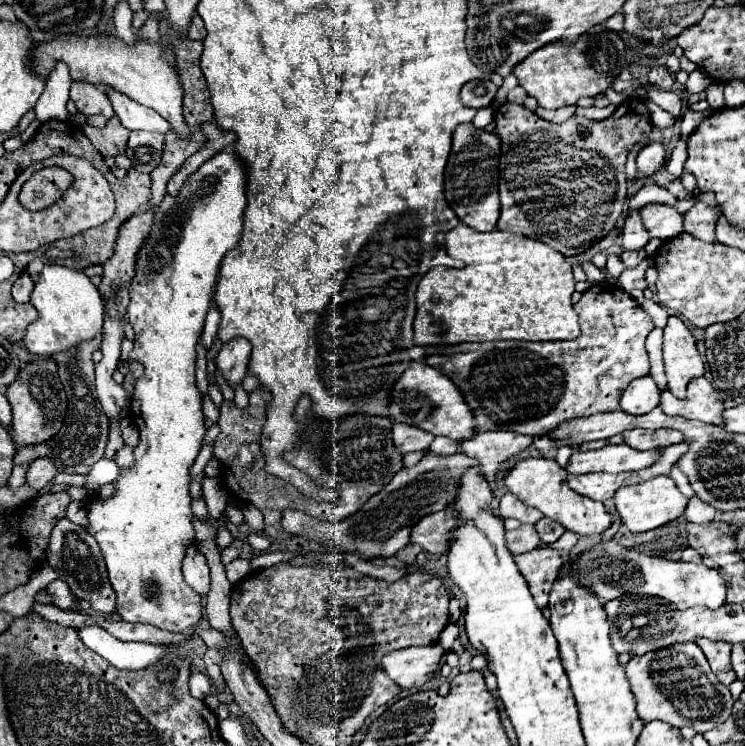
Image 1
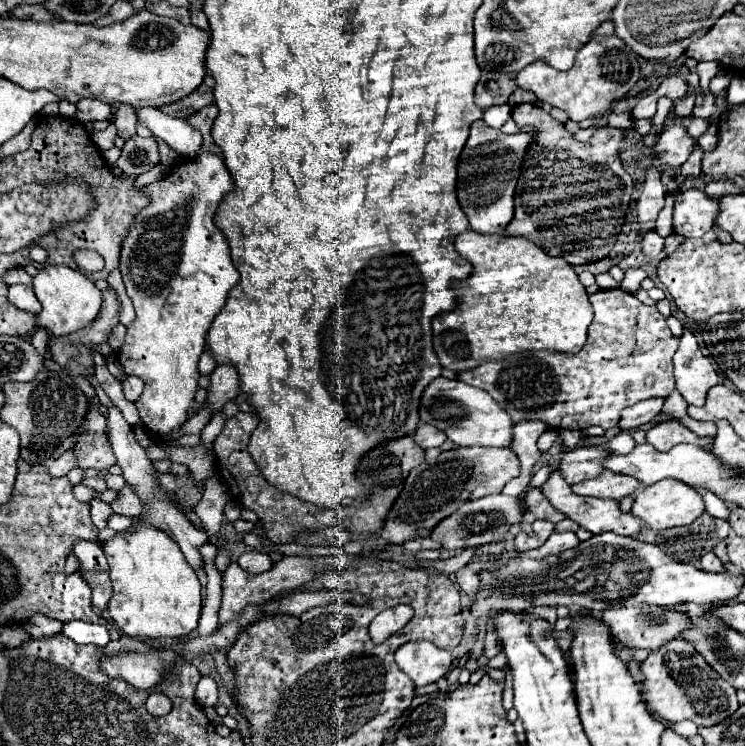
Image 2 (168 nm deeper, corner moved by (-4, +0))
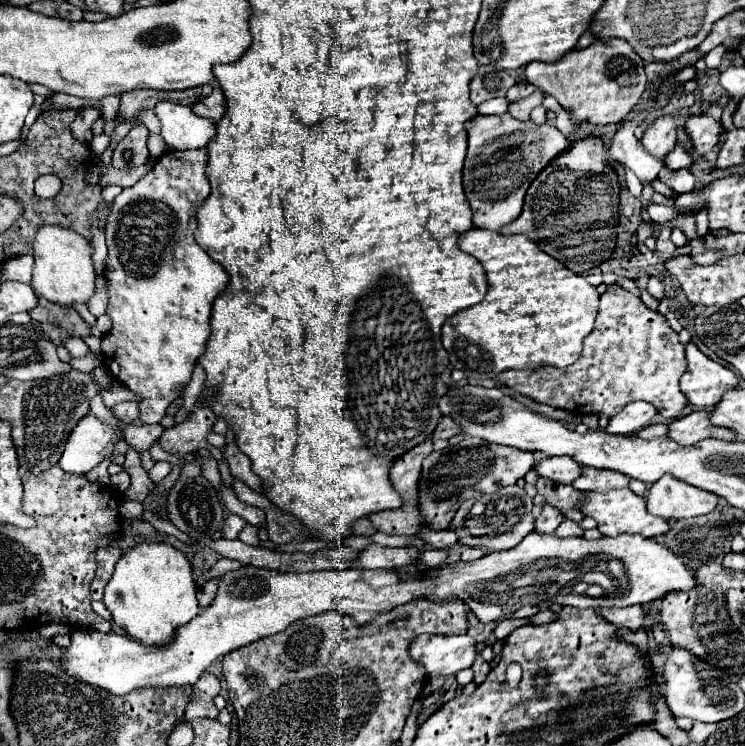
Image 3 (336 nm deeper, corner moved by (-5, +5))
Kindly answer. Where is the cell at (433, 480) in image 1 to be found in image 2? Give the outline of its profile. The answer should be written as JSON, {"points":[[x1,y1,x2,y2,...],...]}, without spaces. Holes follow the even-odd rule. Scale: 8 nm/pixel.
{"points":[[454,447,452,451,442,451,436,461,424,461,414,467,406,479,406,487,396,499,380,537,390,543,402,545,408,539,430,537,432,529,446,519,454,509,472,499,480,499,492,493,500,493,504,485,520,475,520,461,512,449,496,447]]}

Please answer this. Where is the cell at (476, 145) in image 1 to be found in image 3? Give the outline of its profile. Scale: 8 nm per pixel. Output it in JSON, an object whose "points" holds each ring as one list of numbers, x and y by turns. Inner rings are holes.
{"points":[[477,114,465,124,465,130,469,134,469,146,463,168,463,188,473,210,473,224,483,230,499,232,521,214,523,196,529,184,547,162,567,150,569,140,549,124,537,126,533,120,519,122,511,114]]}

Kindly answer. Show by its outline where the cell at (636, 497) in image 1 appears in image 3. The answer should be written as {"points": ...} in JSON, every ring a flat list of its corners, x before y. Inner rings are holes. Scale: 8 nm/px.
{"points":[[665,474,647,492,647,510,653,516,671,520,695,518,709,514,719,502,719,496,685,484,683,480]]}

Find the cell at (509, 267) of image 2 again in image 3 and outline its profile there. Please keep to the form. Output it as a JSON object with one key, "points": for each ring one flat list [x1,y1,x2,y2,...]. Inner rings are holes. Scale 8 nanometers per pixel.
{"points":[[475,226,463,232,457,244,463,252,475,256,481,262,481,266,485,268,489,288,483,302,465,308,459,314,453,314,441,328,441,340,445,350,449,352,449,362,453,368,463,370,467,378,487,380,495,378,495,374,507,368,525,370,543,364,565,368,581,356,583,338,593,330,599,306,599,294,595,286,591,286,585,280,585,276,571,272,559,260,539,250,531,240,519,242,515,236,503,236]]}

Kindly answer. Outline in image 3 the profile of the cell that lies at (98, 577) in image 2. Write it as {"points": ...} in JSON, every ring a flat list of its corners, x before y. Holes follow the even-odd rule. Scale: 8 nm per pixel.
{"points":[[99,548,97,550,97,576,91,582,91,598,93,600,103,600,103,588,107,586,111,574,113,574,113,566,117,562,117,558,121,558,123,550,121,548]]}

